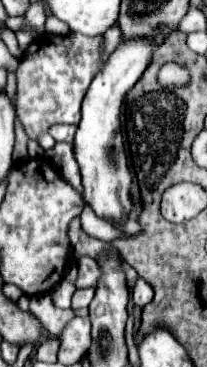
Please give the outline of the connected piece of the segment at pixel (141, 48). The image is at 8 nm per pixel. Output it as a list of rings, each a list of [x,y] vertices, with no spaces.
[[[160,25],[160,33],[152,37],[128,37],[128,41],[120,41],[120,45],[110,53],[102,71],[92,79],[90,89],[82,101],[82,121],[78,123],[76,139],[74,139],[74,157],[82,175],[82,197],[90,205],[90,209],[104,221],[112,221],[122,225],[128,221],[132,211],[132,175],[128,167],[128,155],[124,149],[124,137],[120,133],[120,107],[124,103],[126,93],[136,85],[142,77],[156,47],[170,35],[172,31]]]

